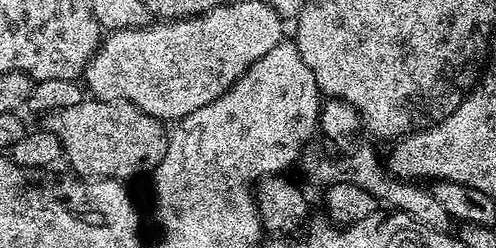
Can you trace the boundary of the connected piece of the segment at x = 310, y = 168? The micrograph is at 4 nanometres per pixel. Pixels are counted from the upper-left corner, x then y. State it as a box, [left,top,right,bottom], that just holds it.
[302,147,452,231]

